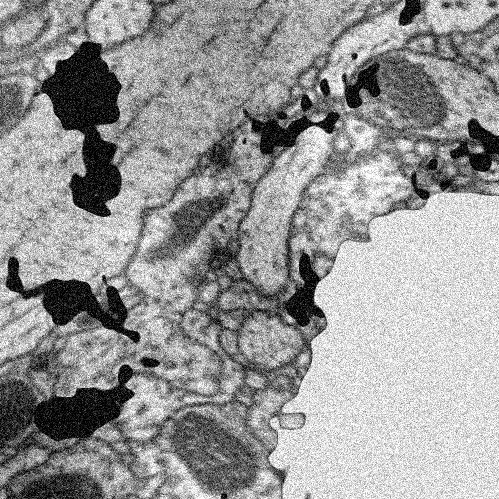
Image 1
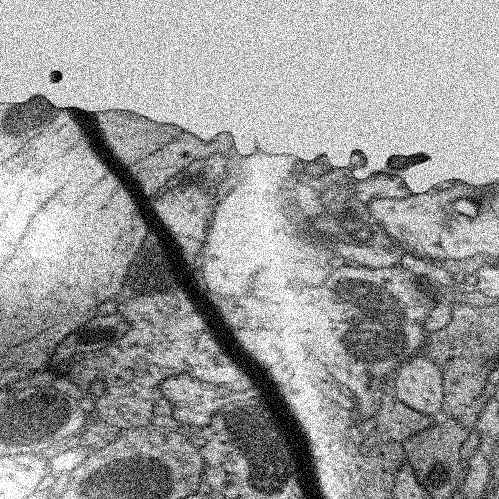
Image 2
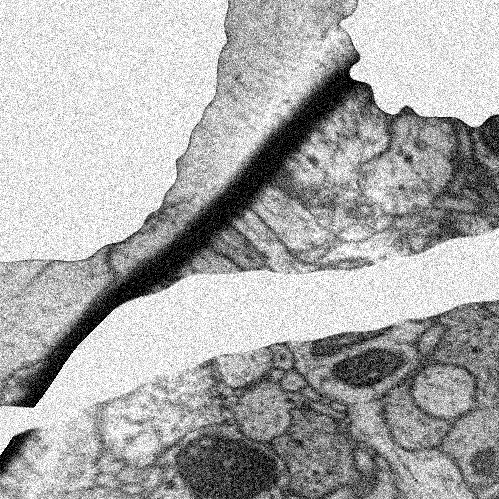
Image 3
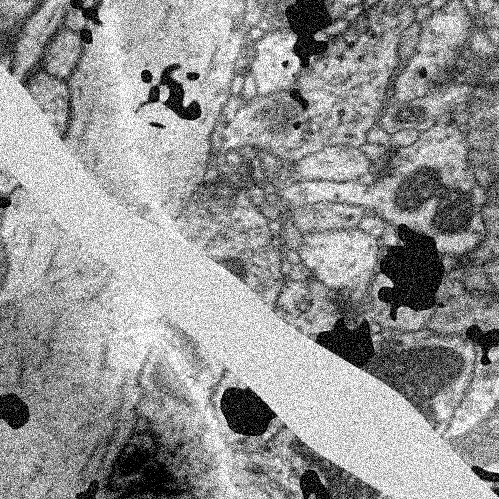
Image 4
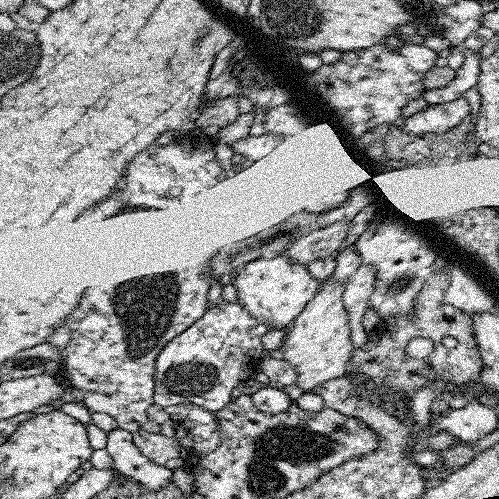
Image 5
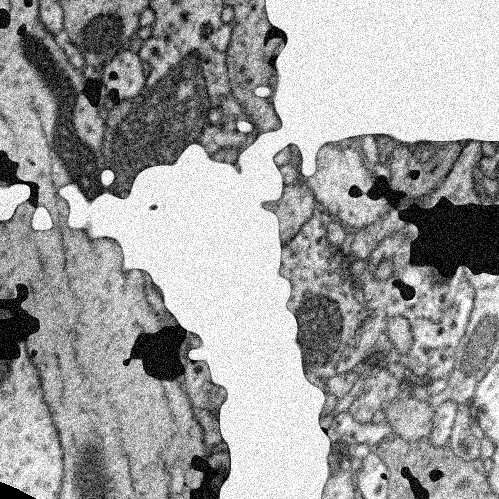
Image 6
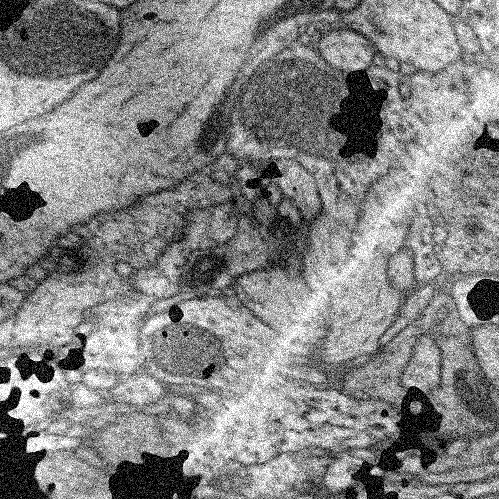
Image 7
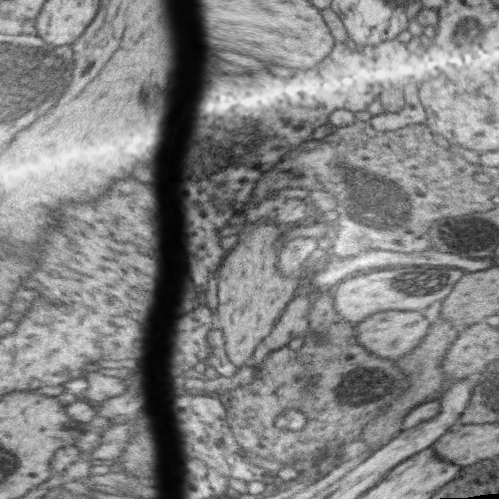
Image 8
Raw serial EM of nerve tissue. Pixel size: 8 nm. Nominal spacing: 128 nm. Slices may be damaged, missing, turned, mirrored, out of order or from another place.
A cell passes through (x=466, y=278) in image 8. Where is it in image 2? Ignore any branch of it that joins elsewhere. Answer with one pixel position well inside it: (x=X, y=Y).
(x=435, y=456)

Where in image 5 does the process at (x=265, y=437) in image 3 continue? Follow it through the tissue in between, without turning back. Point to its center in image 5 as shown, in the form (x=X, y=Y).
(x=317, y=339)

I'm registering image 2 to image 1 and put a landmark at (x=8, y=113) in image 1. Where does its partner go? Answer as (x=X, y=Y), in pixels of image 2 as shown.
(x=23, y=134)

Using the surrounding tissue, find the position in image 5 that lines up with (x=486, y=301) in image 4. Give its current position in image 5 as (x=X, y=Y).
(x=396, y=388)

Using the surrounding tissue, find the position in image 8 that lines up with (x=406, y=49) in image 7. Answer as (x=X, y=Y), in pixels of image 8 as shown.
(x=278, y=55)

